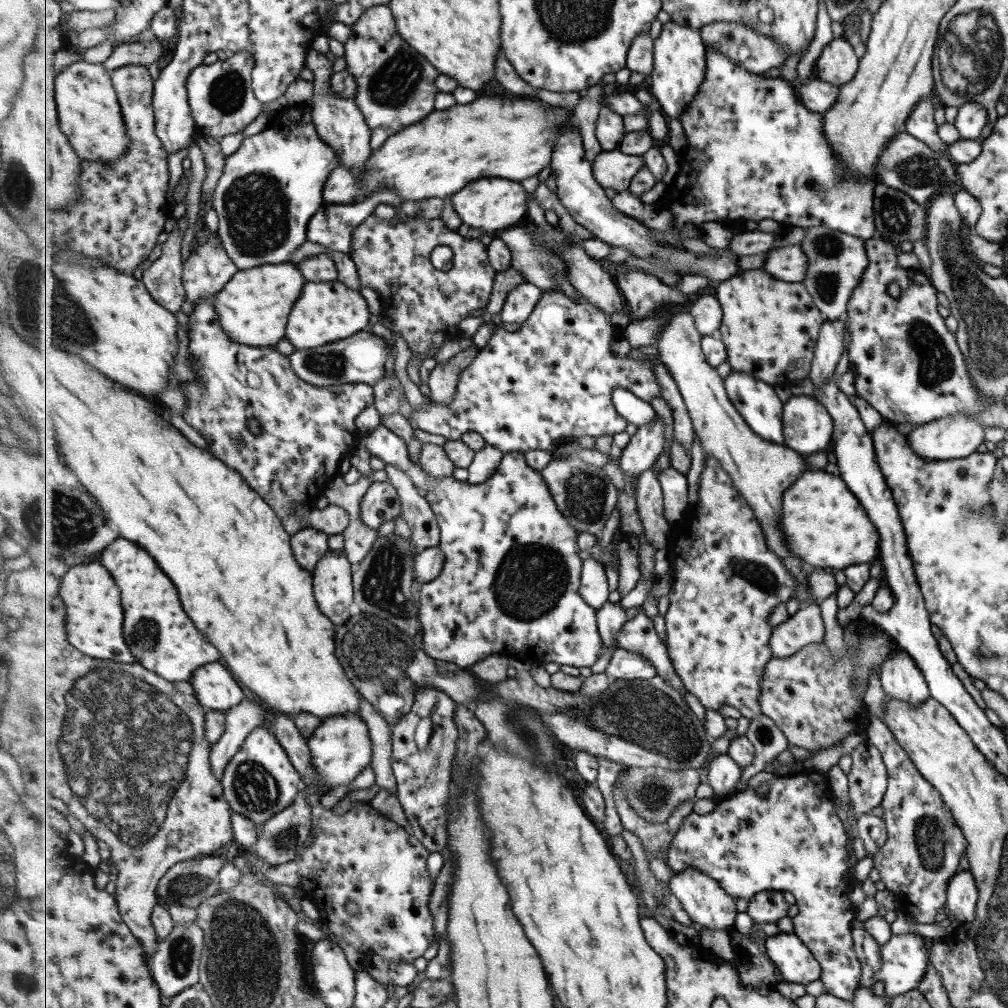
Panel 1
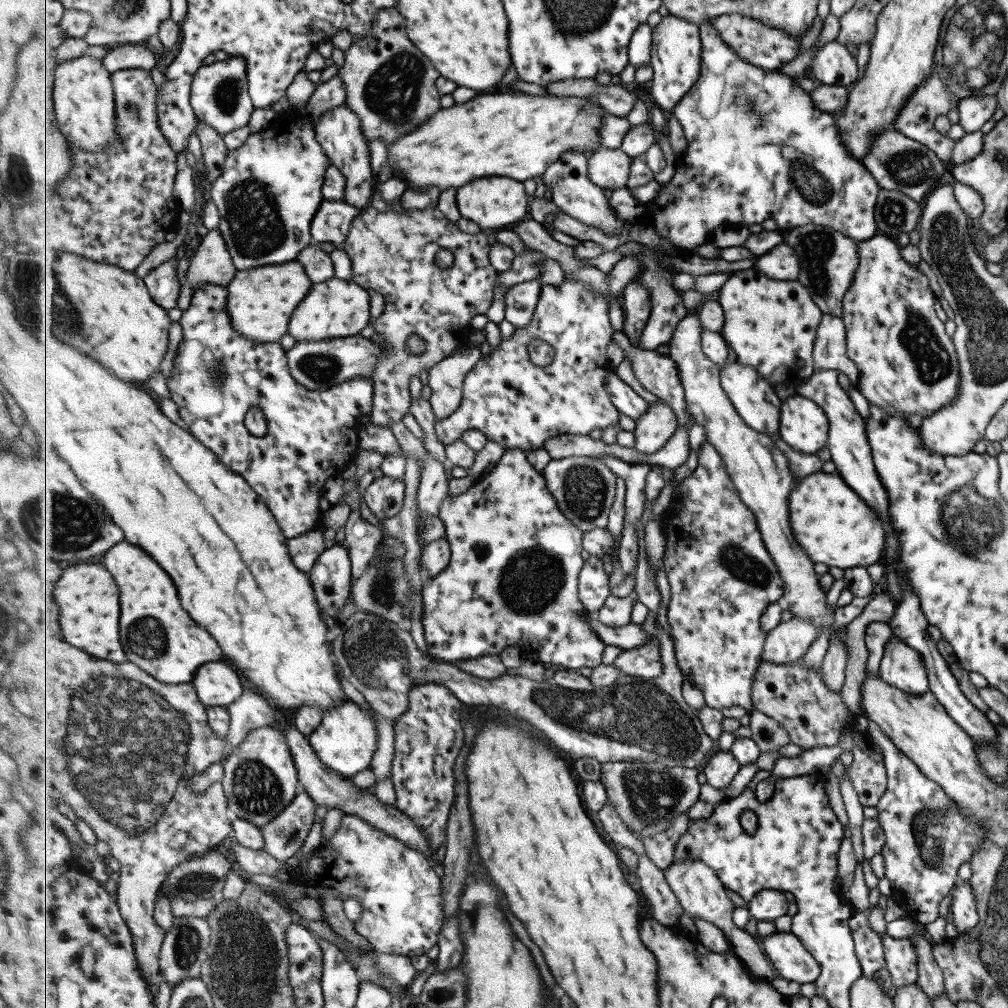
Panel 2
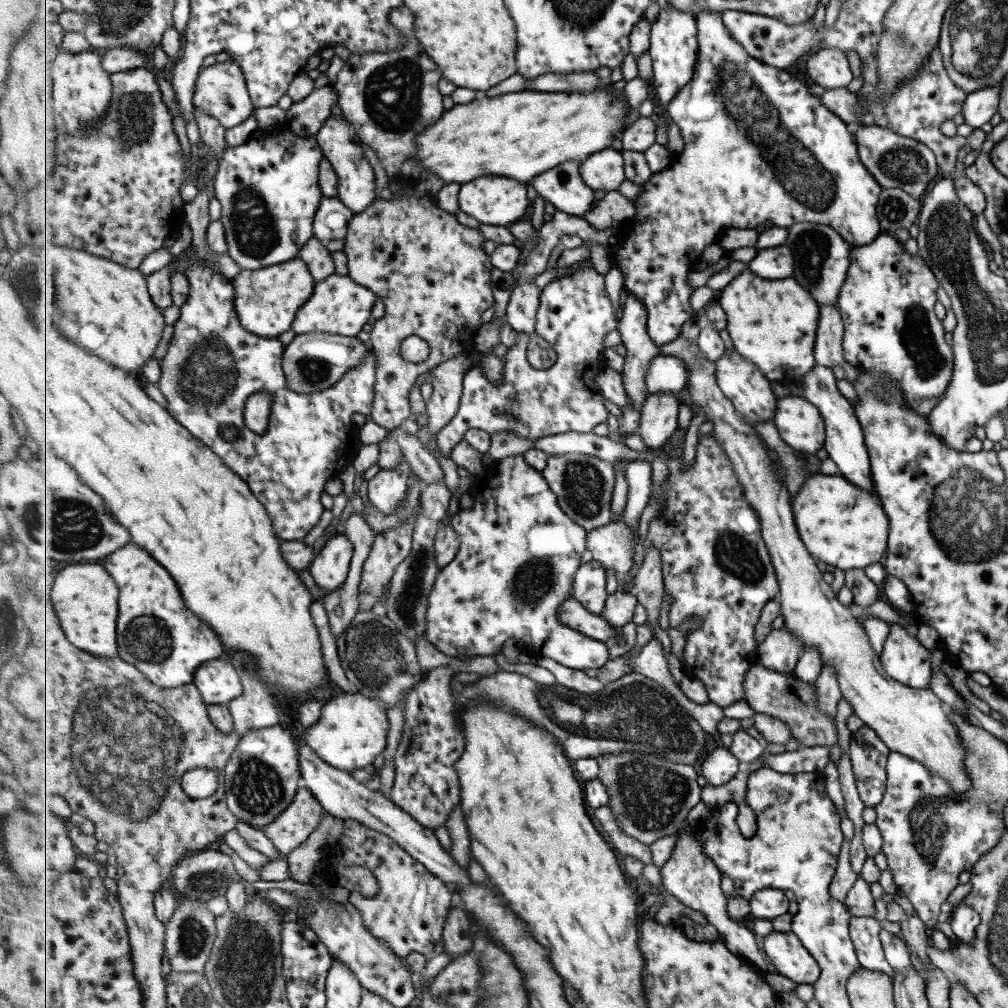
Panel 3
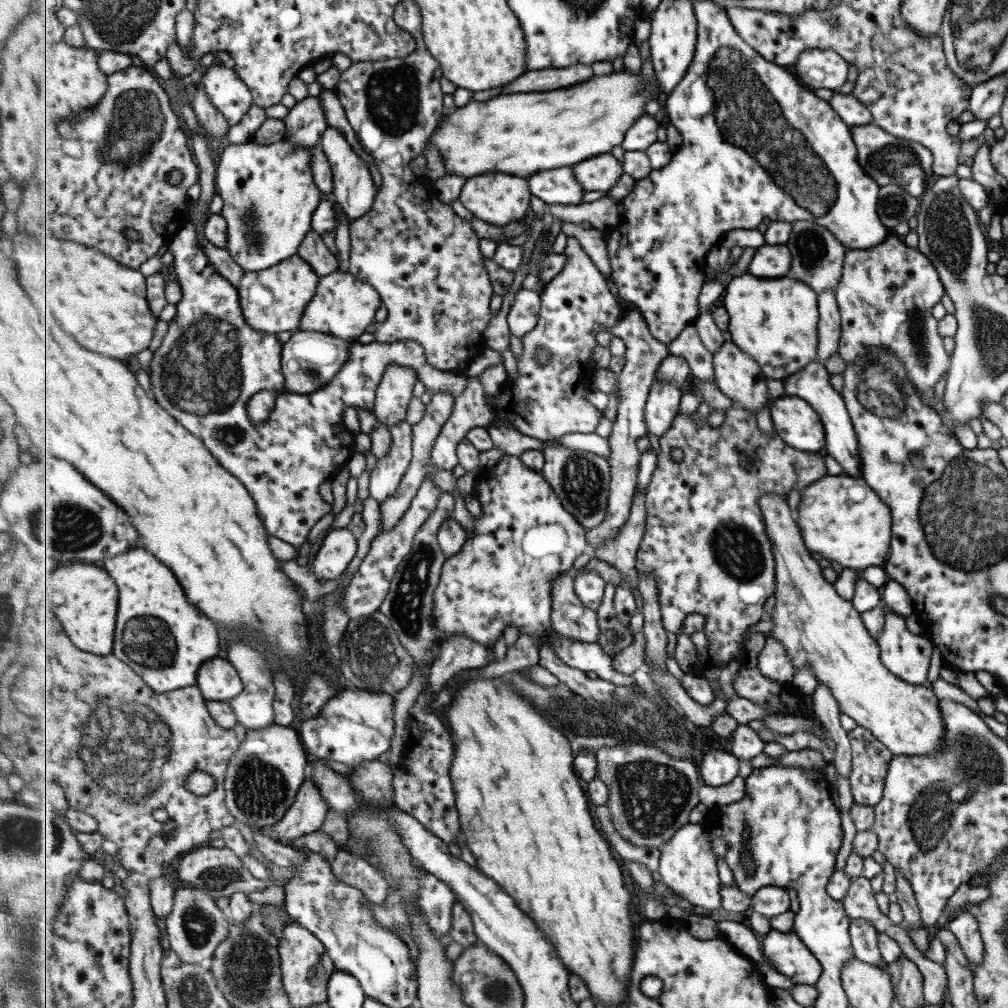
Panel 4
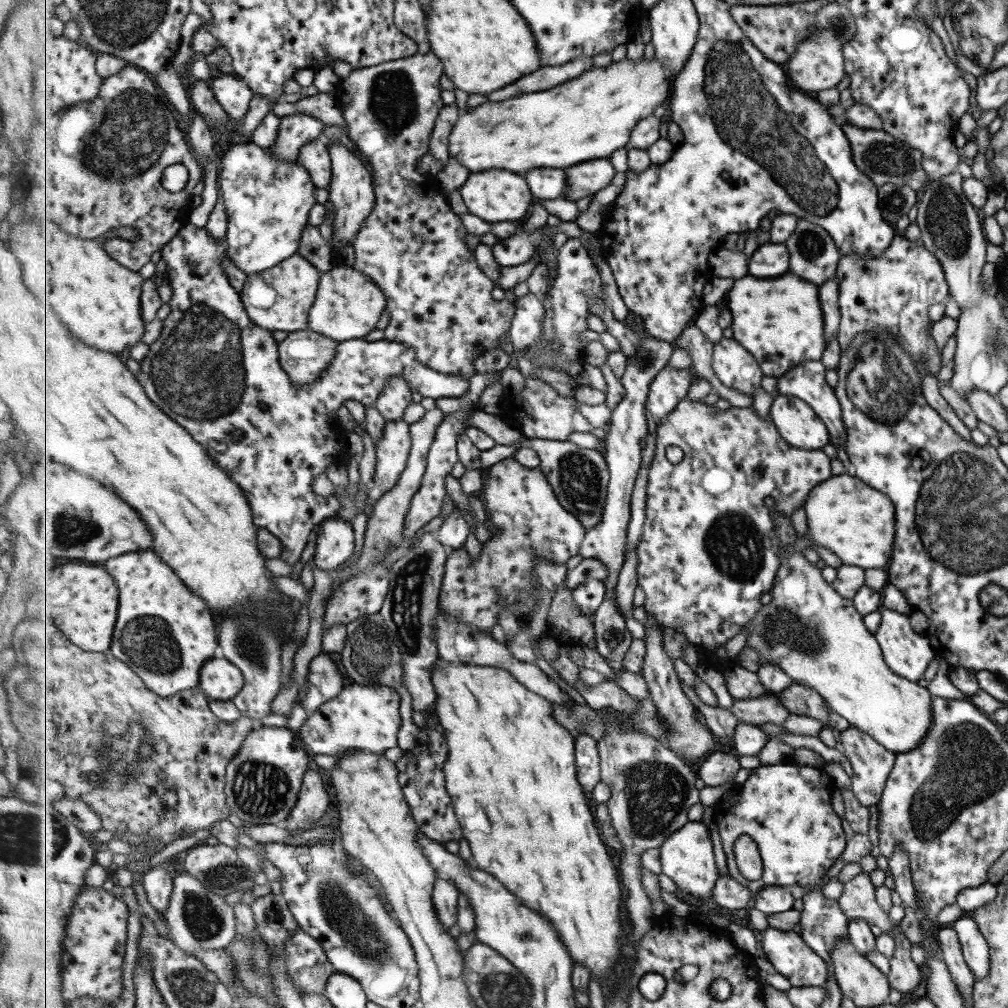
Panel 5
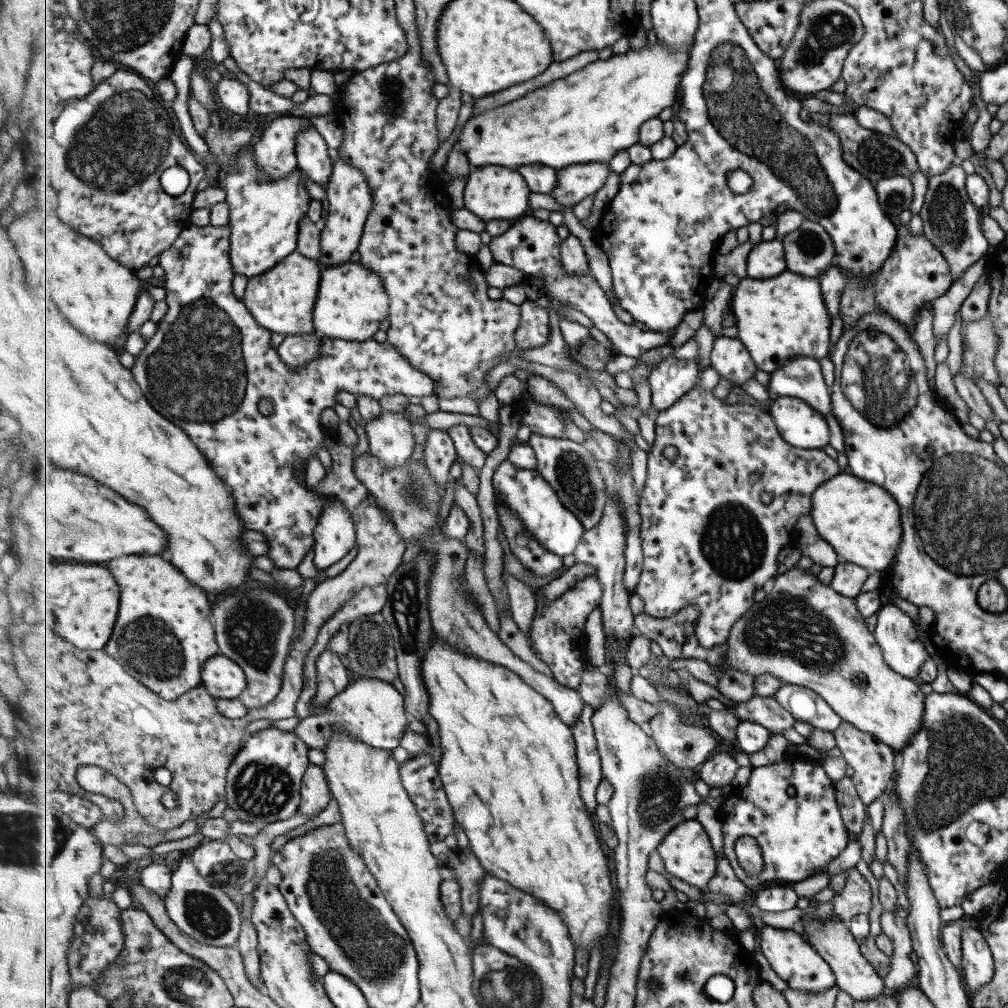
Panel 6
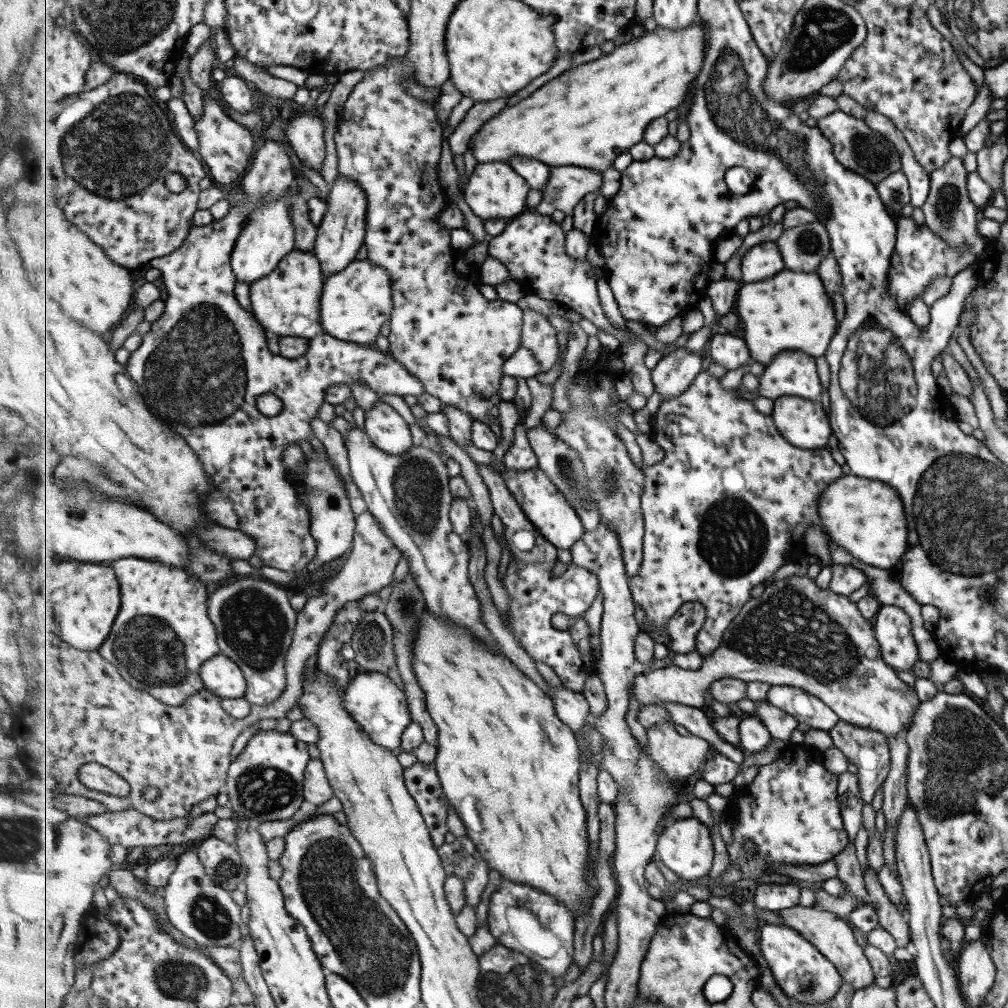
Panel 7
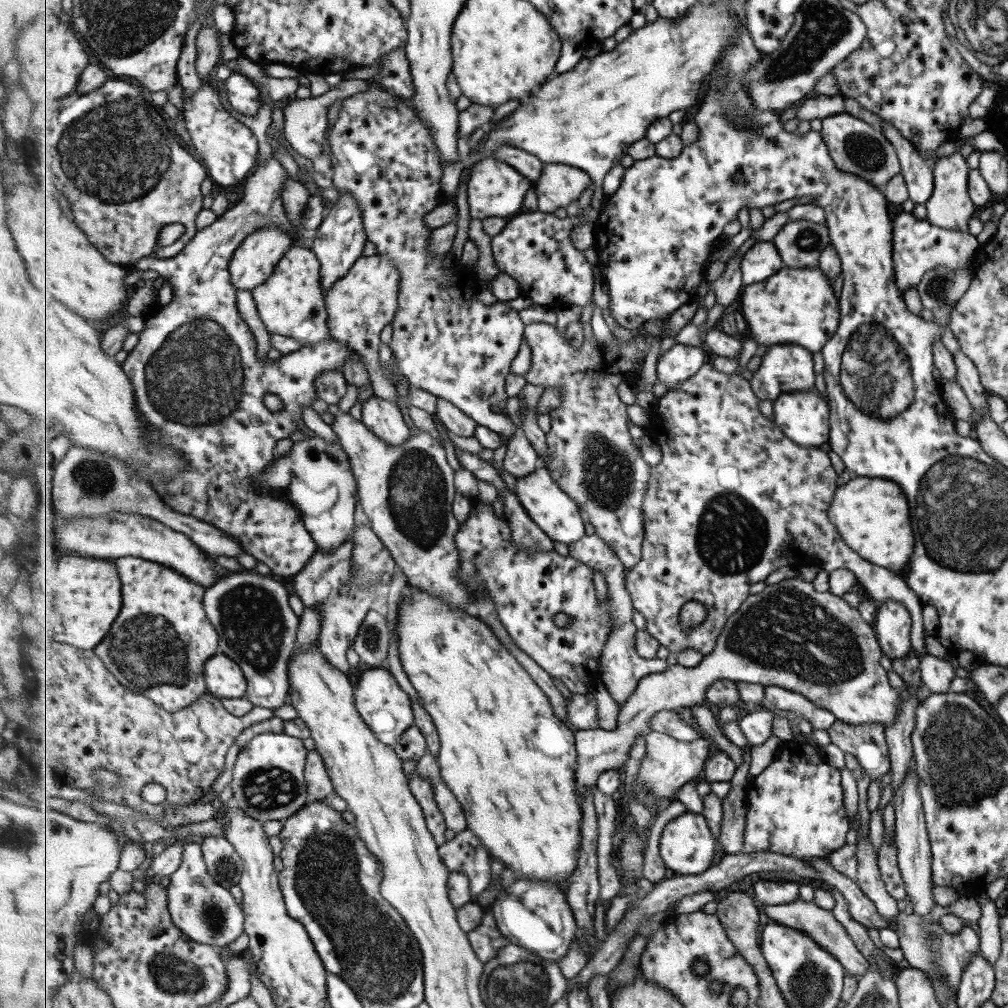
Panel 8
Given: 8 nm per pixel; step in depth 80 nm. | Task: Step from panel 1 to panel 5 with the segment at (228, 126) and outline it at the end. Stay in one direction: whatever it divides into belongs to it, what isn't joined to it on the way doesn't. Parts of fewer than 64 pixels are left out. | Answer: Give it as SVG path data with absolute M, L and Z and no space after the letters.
M231 69L216 70L211 79L216 99L223 105L230 118L242 120L247 116L254 90Z

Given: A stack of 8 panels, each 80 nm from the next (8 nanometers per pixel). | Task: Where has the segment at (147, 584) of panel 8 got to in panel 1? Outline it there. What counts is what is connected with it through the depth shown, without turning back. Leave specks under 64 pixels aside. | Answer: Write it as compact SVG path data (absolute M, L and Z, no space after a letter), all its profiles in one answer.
M119 538L103 552L101 564L115 574L115 580L123 590L123 606L127 606L127 642L131 642L131 650L135 650L137 662L169 682L190 682L200 666L221 660L221 651L207 640L181 608L177 586L147 550Z

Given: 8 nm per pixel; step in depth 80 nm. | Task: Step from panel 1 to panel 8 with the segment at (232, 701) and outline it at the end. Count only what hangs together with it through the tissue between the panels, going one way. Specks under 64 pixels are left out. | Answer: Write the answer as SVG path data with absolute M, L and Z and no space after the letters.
M219 652L206 662L206 683L209 692L223 698L246 697L248 680L235 659L223 652Z

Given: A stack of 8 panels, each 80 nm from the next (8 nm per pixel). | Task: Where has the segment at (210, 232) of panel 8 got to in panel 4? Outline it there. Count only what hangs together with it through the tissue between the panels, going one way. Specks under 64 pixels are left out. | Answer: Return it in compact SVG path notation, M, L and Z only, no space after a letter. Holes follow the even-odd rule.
M309 96L297 101L290 113L283 119L285 122L285 137L298 146L315 146L320 143L324 132L330 128L325 109L320 104L320 98ZM187 224L168 243L165 249L173 254L175 278L179 279L183 298L175 305L176 315L169 322L168 331L161 346L154 352L150 362L150 384L154 399L169 414L175 414L183 426L187 427L197 438L201 438L211 454L218 458L227 470L231 471L246 485L258 506L259 518L262 518L268 532L274 537L290 542L296 548L301 548L311 528L333 510L319 494L322 481L336 471L335 454L339 450L341 456L341 440L335 440L335 427L342 426L345 408L364 408L373 411L376 394L383 375L390 364L414 368L418 380L422 382L431 395L450 390L453 396L461 396L467 388L466 373L453 374L433 368L427 362L425 347L417 341L402 341L395 344L379 344L373 341L369 344L355 343L351 346L351 356L338 375L330 383L320 386L315 392L299 394L291 392L286 385L286 374L282 369L282 352L285 344L279 342L276 334L255 330L247 322L242 309L239 289L224 278L212 264L210 256L205 254L205 248L199 242L197 228ZM268 390L276 395L275 406L268 419L262 423L251 423L248 411L249 401L258 392Z

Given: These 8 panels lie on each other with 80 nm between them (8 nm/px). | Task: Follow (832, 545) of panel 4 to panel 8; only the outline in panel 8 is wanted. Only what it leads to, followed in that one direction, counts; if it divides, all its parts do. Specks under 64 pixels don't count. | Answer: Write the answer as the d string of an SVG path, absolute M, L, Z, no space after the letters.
M851 478L835 488L828 517L836 526L844 542L851 542L850 549L861 558L891 572L903 570L913 554L914 538L909 522L907 499L895 482L884 478Z

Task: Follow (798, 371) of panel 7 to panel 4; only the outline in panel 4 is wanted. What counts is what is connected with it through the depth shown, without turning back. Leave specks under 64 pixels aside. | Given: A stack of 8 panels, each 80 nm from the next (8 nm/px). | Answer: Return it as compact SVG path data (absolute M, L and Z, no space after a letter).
M817 360L805 365L803 370L793 373L783 381L785 395L803 398L807 404L817 413L822 425L826 427L826 454L832 456L842 467L845 475L860 477L858 467L858 452L856 451L856 438L847 414L841 395L829 382L829 374L823 364Z

